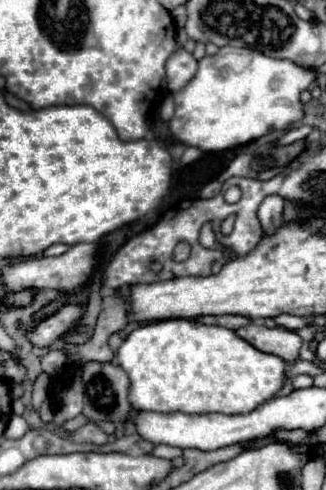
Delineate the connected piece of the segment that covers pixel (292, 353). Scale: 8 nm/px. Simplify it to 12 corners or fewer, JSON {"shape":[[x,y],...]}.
{"shape":[[249,322],[235,334],[261,352],[293,362],[301,338],[287,328]]}

